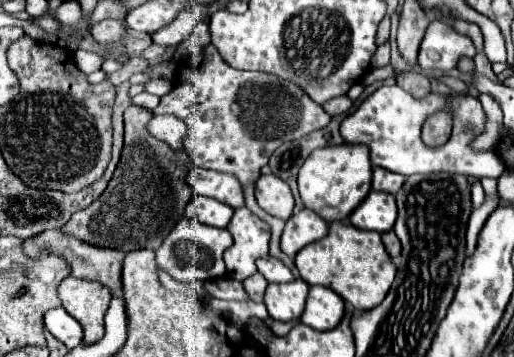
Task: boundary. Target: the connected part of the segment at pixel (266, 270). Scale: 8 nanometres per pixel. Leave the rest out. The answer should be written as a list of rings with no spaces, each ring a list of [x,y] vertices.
[[[273,256],[259,258],[257,270],[259,270],[259,274],[265,276],[265,280],[267,280],[269,284],[283,284],[283,282],[291,282],[291,280],[293,280],[291,270],[289,270],[281,260],[277,260],[277,258],[273,258]]]

